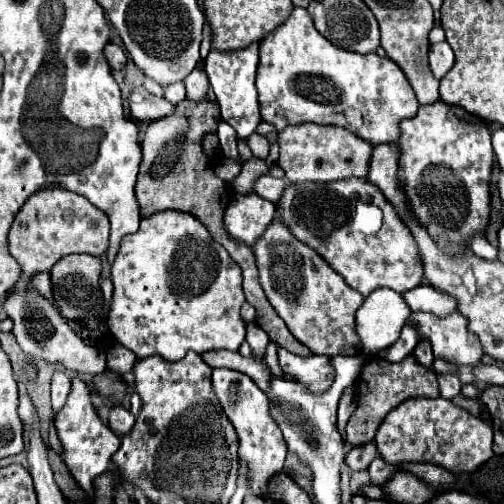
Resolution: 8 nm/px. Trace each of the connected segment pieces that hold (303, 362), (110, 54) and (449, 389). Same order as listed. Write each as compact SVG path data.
M280 347L278 349L278 363L284 373L298 377L298 381L304 383L314 393L328 389L332 383L330 357L324 357L324 355L298 357L298 355Z
M108 43L104 47L104 57L106 57L106 61L108 61L108 65L112 69L124 69L126 67L126 55L124 55L124 51L118 45L114 45L114 43Z
M438 375L438 383L440 383L440 393L446 399L452 399L456 395L460 395L462 383L456 375Z

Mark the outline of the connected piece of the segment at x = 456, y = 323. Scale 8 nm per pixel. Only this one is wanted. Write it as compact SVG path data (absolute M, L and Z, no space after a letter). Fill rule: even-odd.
M458 311L452 313L450 317L434 317L432 313L412 313L410 323L414 323L422 335L422 339L428 339L432 343L434 357L442 357L454 365L478 365L480 359L484 357L484 349L480 339L466 329L468 321L462 317Z

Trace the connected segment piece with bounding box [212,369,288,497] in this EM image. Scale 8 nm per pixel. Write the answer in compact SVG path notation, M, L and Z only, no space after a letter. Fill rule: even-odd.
M214 369L212 389L222 405L222 411L238 433L238 459L242 465L248 467L248 485L254 495L266 497L268 483L276 473L284 469L284 459L288 453L286 441L282 441L282 431L270 417L268 397L256 387L256 383L248 375L232 369Z

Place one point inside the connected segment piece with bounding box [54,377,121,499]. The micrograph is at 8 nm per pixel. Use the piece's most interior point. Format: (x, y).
(89, 445)

